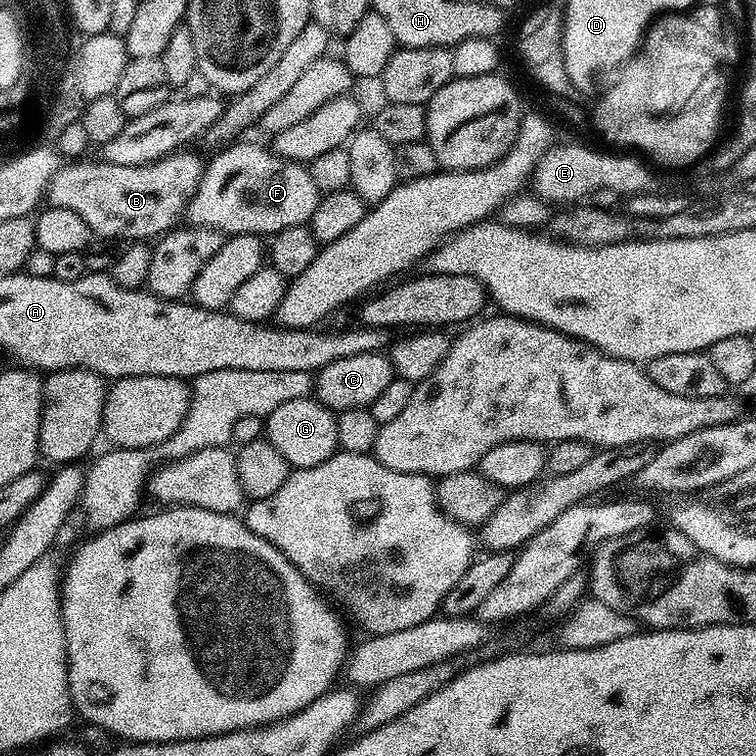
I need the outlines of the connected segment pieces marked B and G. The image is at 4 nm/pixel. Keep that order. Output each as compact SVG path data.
M192 150L174 152L154 163L143 164L140 167L114 166L103 160L86 161L61 165L60 170L48 184L46 198L49 205L80 214L93 235L101 239L126 238L125 240L132 242L150 240L171 231L179 221L177 220L179 216L181 219L185 213L190 198L196 195L198 182L201 181L201 174L204 172L203 159L200 160Z
M294 398L290 402L282 402L278 410L266 417L264 436L293 469L318 466L338 451L336 417L337 413L315 398Z

